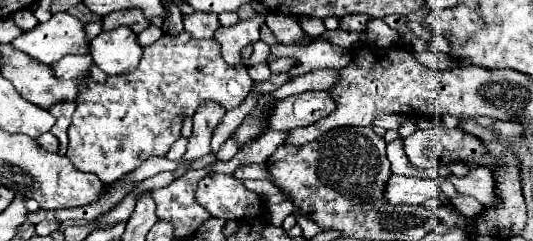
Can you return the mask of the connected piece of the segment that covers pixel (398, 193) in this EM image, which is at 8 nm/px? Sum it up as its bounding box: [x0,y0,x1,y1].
[384,175,440,205]

